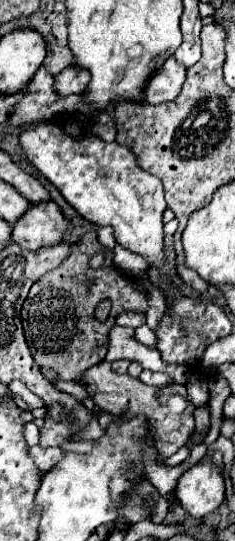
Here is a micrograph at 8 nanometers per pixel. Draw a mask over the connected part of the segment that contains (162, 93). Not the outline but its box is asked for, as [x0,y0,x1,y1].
[146,58,186,104]

